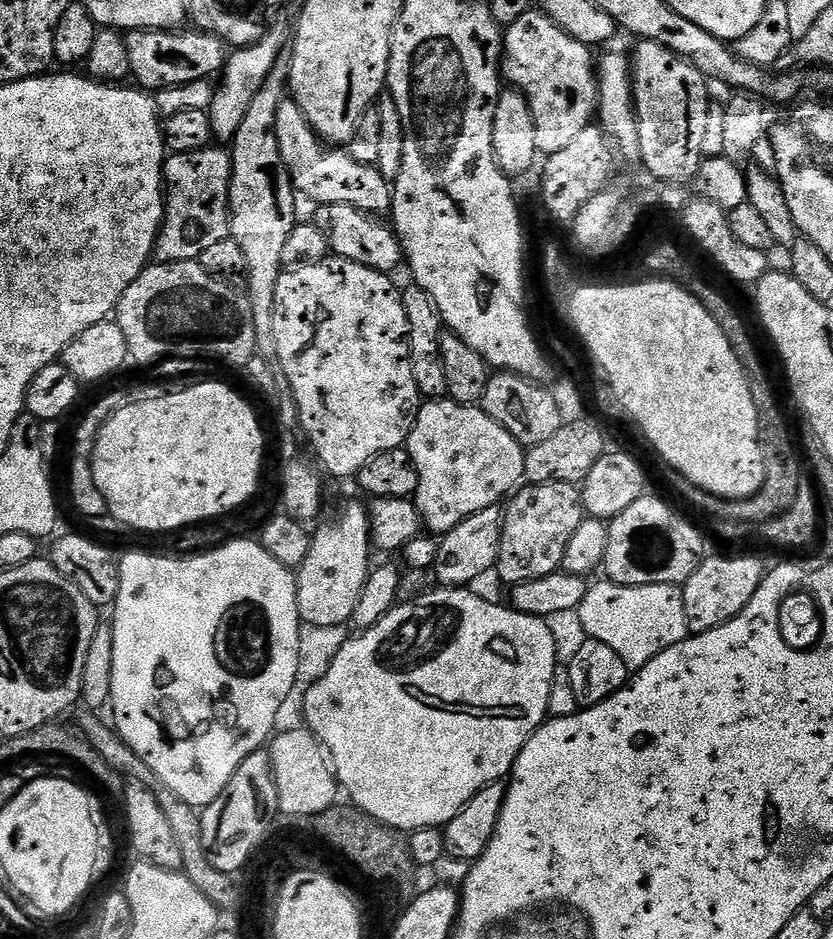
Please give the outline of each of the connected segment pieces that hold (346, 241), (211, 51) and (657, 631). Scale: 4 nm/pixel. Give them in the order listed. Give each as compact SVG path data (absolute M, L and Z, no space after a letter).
M321 204L315 211L314 222L318 230L326 234L331 255L358 262L370 270L385 274L395 273L395 268L405 263L404 247L401 246L395 231L383 219L369 216L367 212L345 204Z
M138 28L124 36L126 51L130 53L131 79L141 89L159 90L182 86L186 82L207 80L224 71L224 61L230 55L224 41L210 32L184 31Z
M601 579L601 584L593 583L588 589L576 612L582 618L582 625L589 640L597 640L619 655L630 670L639 670L646 662L654 662L662 650L678 646L678 642L688 639L690 633L686 626L686 602L684 590L678 584L651 584L650 586L626 586L615 584L613 580Z

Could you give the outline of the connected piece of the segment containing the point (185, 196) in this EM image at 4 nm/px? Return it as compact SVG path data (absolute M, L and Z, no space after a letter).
M220 146L197 152L174 152L164 161L164 221L156 235L154 256L161 264L199 261L202 250L229 239L228 191L232 157Z

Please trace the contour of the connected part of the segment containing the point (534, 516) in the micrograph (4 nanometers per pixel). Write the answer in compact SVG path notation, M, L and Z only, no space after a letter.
M566 482L528 484L521 487L507 504L508 509L505 507L502 512L504 525L500 531L495 575L500 575L508 586L515 586L561 571L566 546L574 530L578 530L586 519L581 489Z

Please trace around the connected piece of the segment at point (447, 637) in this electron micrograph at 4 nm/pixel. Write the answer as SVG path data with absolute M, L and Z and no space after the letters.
M440 586L417 595L414 600L413 604L397 603L395 608L388 611L386 618L345 642L331 663L330 670L326 671L320 681L307 685L303 720L308 731L313 732L324 745L339 787L343 791L345 788L352 799L349 801L367 816L373 816L405 834L411 834L418 828L438 828L450 823L475 798L478 790L482 790L482 786L504 780L511 773L522 746L526 746L528 739L549 719L550 686L558 667L554 635L550 632L547 619L518 612L511 606L503 608L500 604L491 604L475 596L467 587Z

